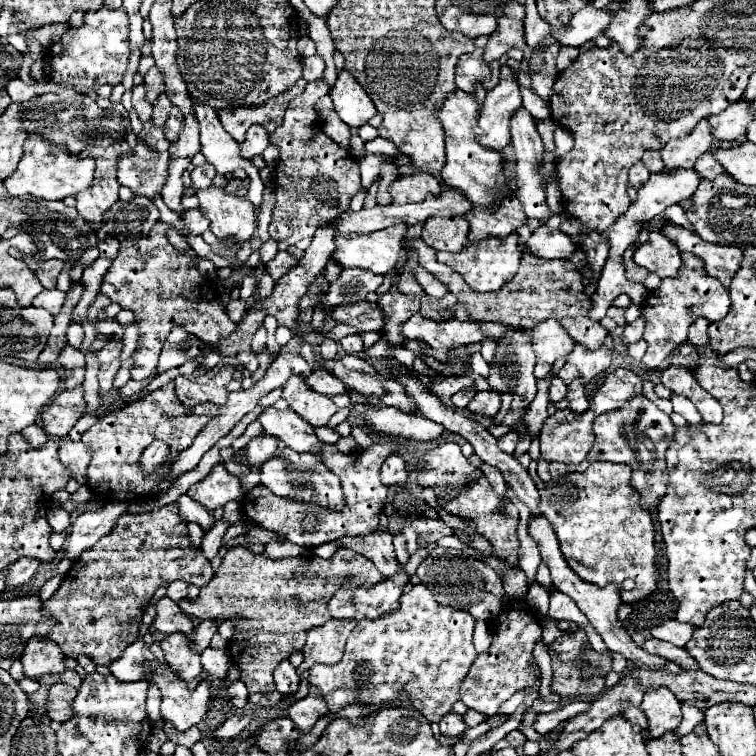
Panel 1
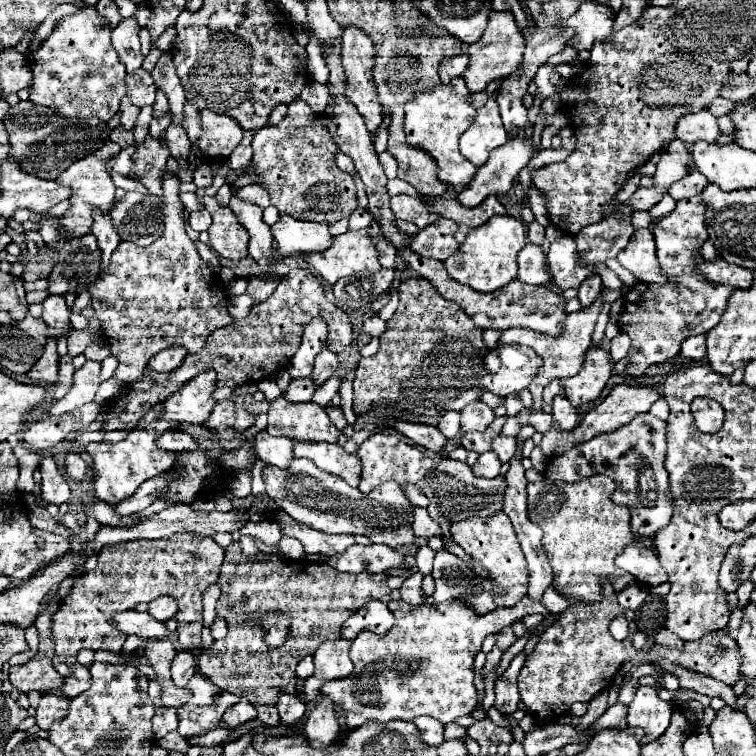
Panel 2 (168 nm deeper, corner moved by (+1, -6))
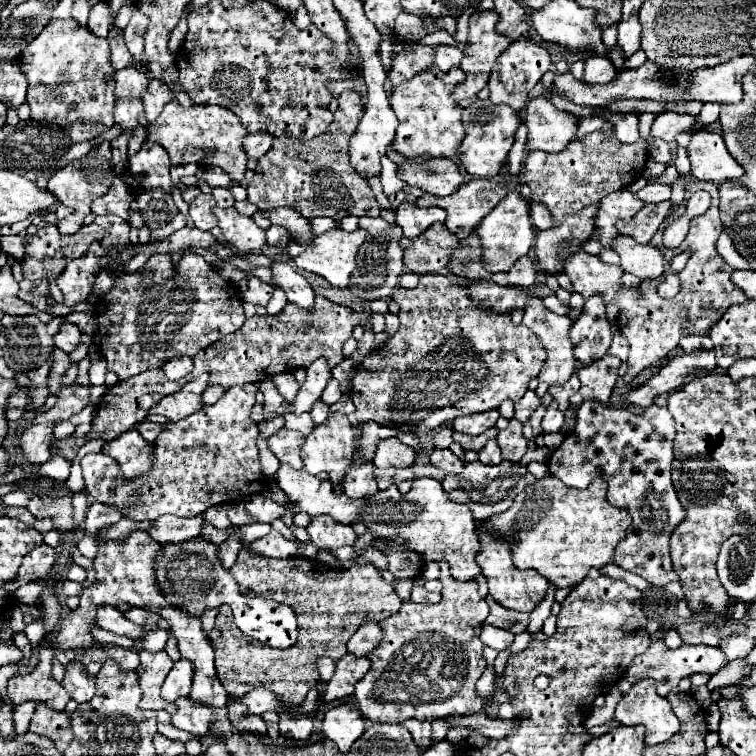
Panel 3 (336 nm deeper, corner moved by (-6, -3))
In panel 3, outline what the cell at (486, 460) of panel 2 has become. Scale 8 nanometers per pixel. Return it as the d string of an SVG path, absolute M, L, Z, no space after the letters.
M488 440L488 444L478 452L478 460L482 464L500 464L502 462L502 456L500 456L500 448L498 448L498 442L496 440Z

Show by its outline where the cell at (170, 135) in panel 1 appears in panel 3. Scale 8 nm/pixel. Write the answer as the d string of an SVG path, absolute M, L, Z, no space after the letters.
M152 78L150 84L148 84L148 90L144 92L144 112L146 112L146 118L148 120L154 120L154 116L162 110L164 104L168 104L168 100L174 98L174 94L168 90L166 84L162 84L160 80Z

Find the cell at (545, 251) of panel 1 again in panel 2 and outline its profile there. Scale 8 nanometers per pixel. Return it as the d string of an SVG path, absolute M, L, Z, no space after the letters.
M527 243L517 253L517 265L519 273L517 279L531 285L545 285L549 281L549 269L545 267L545 251L541 245Z

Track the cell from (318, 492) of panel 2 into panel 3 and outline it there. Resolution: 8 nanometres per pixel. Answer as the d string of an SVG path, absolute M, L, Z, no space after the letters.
M282 464L276 484L286 492L286 496L296 500L300 510L308 512L310 516L328 514L342 524L362 520L368 530L392 540L392 544L408 544L408 548L416 548L424 560L446 560L454 580L474 580L480 574L480 566L476 564L480 542L474 532L472 512L464 504L448 500L438 480L418 478L414 480L412 490L404 496L398 492L396 484L392 484L368 500L348 500L344 494L334 494L334 486L328 484L324 472L310 474L304 468L294 470L288 464Z

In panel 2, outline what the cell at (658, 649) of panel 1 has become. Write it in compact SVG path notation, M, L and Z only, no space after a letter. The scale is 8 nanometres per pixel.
M663 657L659 659L659 667L669 671L671 675L675 675L683 689L691 689L691 691L697 691L697 693L703 693L703 695L709 695L709 697L721 697L723 701L727 701L729 707L735 709L735 699L737 697L735 697L731 685L725 685L725 683L721 683L717 679L711 679L707 675L701 675L697 671L679 667L679 665L671 663L669 659L663 659Z

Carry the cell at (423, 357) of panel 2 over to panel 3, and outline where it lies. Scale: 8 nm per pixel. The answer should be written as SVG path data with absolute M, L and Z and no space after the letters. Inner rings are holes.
M420 276L416 288L398 288L394 290L392 300L400 304L398 332L390 336L382 348L368 354L356 366L352 378L350 398L356 406L356 418L360 424L372 420L400 432L430 432L448 420L494 410L504 400L518 402L528 390L528 382L544 364L544 348L540 348L540 342L524 324L512 324L510 314L496 314L488 310L490 306L486 302L482 304L470 298L468 290L454 284L450 276ZM446 358L454 358L454 370L428 370L448 362Z

